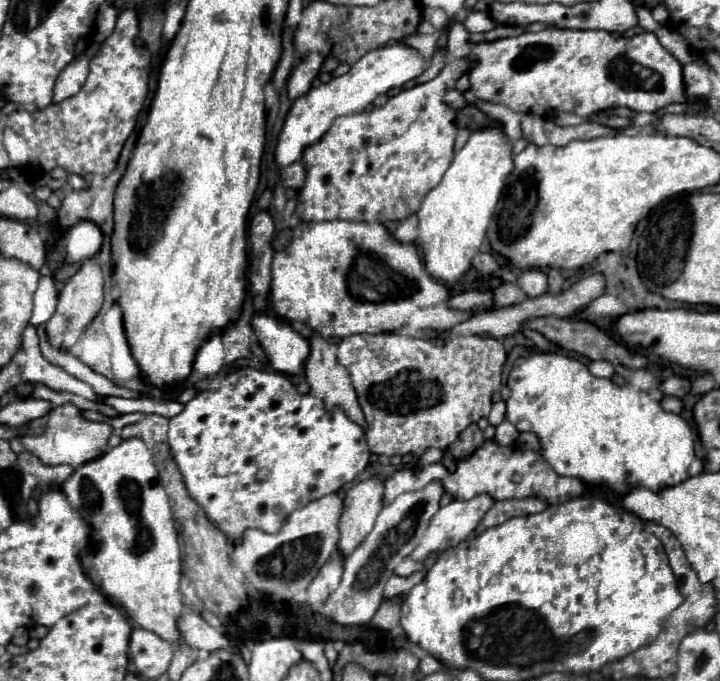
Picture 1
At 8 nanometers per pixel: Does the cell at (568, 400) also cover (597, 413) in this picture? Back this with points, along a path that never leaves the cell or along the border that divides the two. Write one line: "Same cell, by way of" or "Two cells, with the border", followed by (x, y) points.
Same cell, by way of (580, 412)

